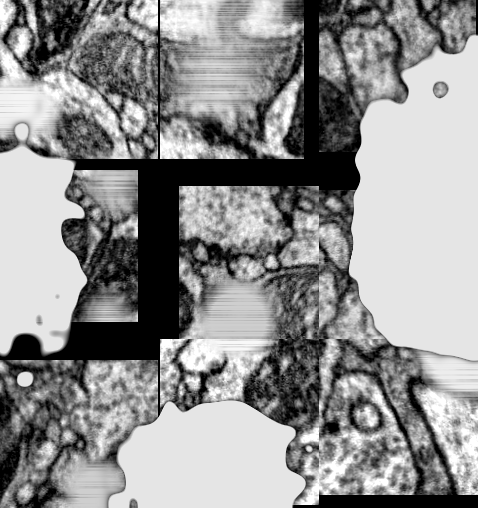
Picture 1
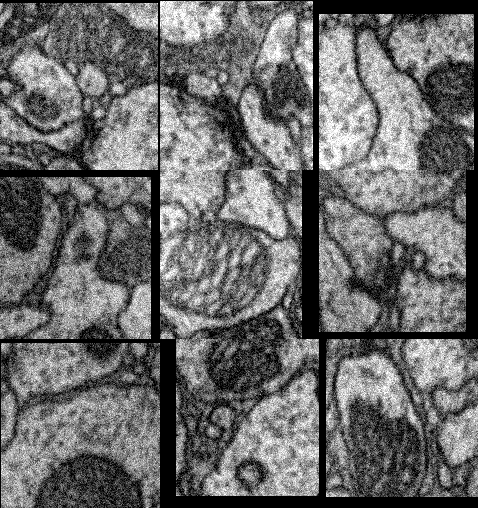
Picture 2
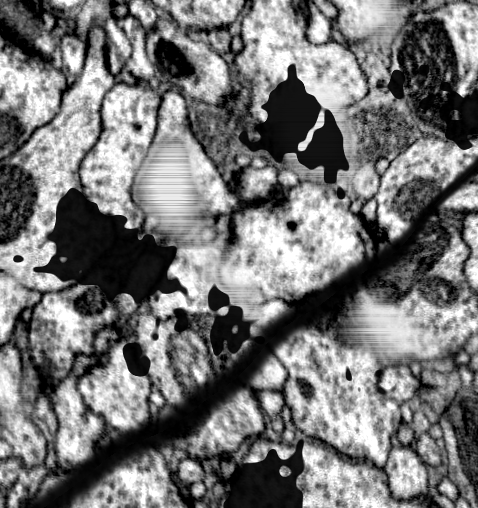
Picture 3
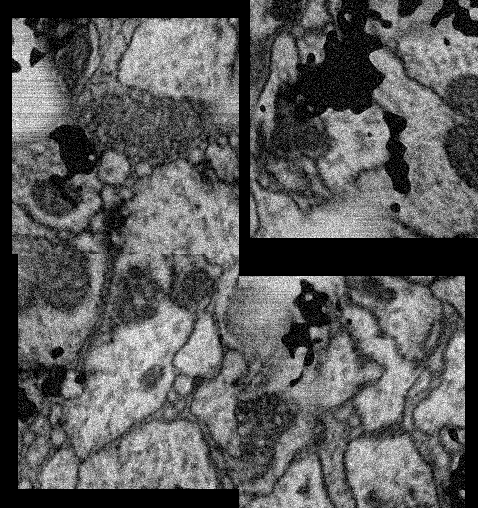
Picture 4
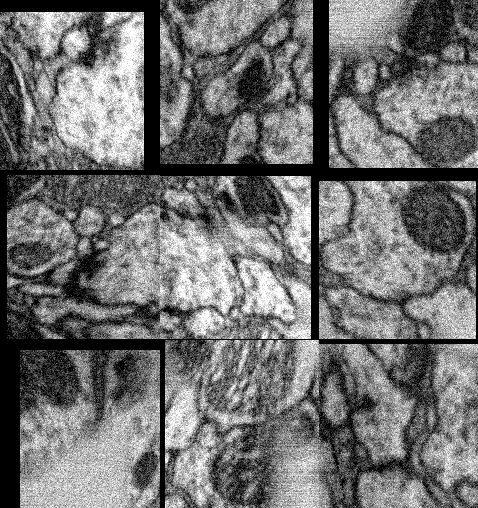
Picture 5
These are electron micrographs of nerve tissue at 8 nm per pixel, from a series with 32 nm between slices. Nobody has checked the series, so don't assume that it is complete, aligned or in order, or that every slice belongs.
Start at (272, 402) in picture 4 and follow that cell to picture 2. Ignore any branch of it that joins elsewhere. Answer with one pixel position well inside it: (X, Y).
(235, 362)

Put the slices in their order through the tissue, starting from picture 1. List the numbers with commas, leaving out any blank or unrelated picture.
1, 3, 4, 5, 2

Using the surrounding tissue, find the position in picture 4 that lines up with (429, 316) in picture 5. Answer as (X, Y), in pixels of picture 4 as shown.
(452, 296)

